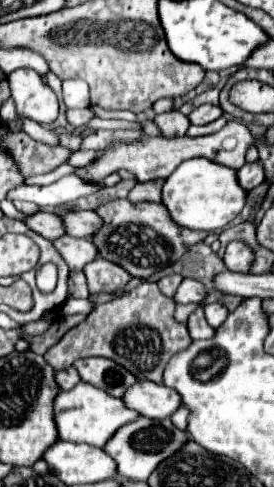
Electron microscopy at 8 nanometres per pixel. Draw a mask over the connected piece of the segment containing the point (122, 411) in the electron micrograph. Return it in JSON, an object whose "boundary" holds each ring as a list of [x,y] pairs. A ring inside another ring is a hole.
{"boundary":[[[80,383],[70,391],[60,391],[58,401],[54,401],[54,419],[58,425],[58,437],[62,441],[104,447],[120,427],[138,419],[138,411],[128,409],[122,399],[112,397],[90,383]]]}

